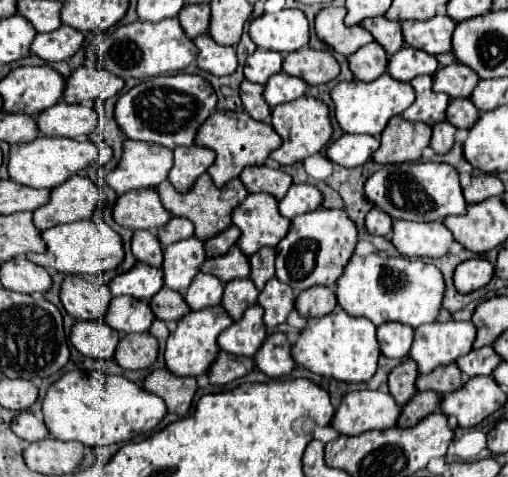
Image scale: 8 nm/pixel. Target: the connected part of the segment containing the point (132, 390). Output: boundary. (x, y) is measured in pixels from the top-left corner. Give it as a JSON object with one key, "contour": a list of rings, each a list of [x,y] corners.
{"contour":[[[74,369],[54,381],[42,401],[44,423],[58,441],[80,441],[88,447],[132,441],[136,433],[152,431],[166,415],[166,405],[154,393],[144,391],[136,383],[106,375],[102,371]]]}

